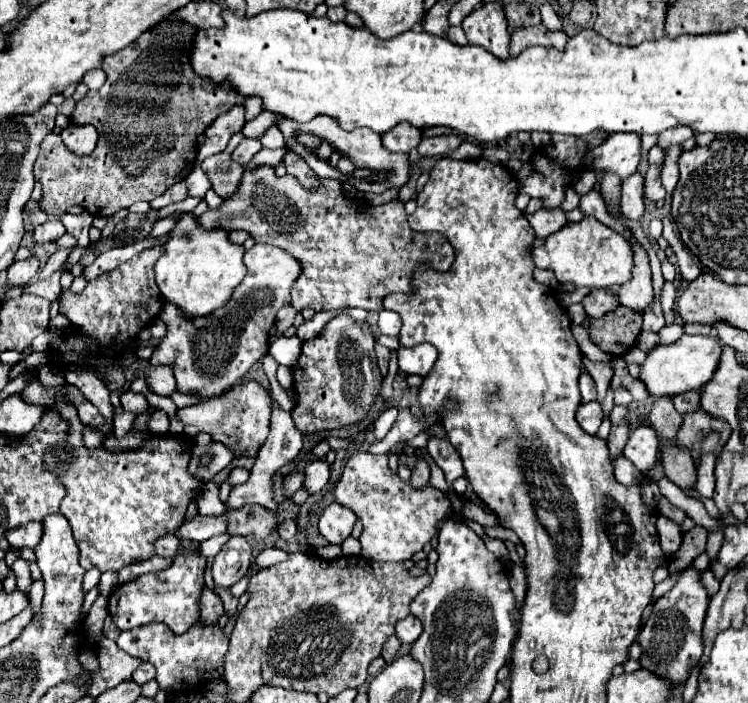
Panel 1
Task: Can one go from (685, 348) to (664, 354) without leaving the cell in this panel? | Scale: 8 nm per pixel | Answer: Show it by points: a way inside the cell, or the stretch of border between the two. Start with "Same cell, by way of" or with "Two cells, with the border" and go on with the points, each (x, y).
Same cell, by way of (674, 354)

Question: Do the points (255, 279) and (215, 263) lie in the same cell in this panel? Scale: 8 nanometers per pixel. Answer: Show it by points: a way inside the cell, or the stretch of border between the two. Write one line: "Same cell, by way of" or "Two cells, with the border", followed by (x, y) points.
Two cells, with the border (220, 308), (224, 307), (231, 300), (233, 291), (245, 278), (246, 267), (243, 263), (243, 255), (246, 251)

